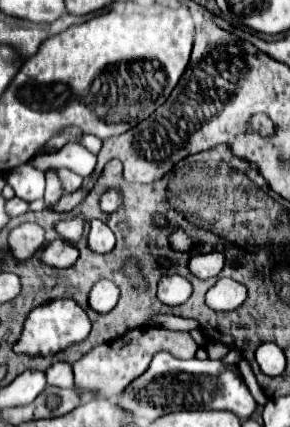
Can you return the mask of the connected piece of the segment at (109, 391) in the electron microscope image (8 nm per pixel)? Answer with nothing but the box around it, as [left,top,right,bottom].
[73,326,199,397]

